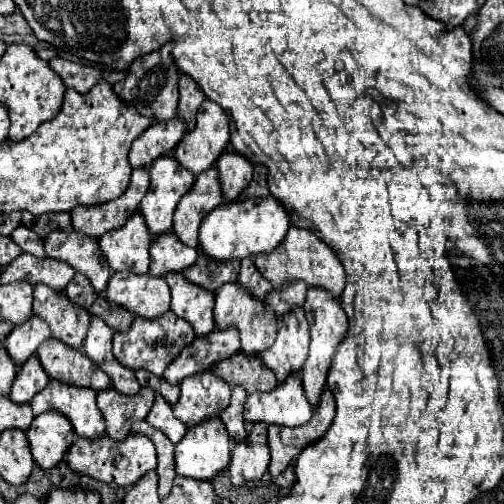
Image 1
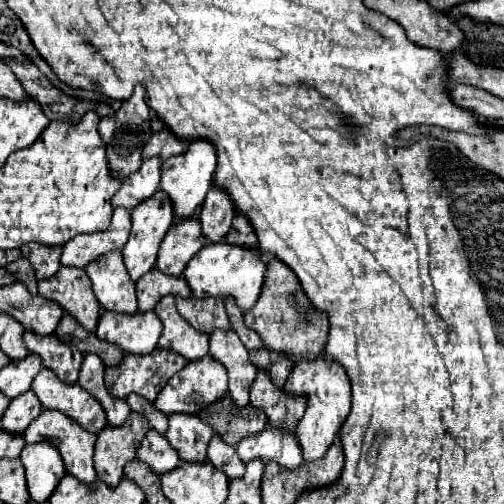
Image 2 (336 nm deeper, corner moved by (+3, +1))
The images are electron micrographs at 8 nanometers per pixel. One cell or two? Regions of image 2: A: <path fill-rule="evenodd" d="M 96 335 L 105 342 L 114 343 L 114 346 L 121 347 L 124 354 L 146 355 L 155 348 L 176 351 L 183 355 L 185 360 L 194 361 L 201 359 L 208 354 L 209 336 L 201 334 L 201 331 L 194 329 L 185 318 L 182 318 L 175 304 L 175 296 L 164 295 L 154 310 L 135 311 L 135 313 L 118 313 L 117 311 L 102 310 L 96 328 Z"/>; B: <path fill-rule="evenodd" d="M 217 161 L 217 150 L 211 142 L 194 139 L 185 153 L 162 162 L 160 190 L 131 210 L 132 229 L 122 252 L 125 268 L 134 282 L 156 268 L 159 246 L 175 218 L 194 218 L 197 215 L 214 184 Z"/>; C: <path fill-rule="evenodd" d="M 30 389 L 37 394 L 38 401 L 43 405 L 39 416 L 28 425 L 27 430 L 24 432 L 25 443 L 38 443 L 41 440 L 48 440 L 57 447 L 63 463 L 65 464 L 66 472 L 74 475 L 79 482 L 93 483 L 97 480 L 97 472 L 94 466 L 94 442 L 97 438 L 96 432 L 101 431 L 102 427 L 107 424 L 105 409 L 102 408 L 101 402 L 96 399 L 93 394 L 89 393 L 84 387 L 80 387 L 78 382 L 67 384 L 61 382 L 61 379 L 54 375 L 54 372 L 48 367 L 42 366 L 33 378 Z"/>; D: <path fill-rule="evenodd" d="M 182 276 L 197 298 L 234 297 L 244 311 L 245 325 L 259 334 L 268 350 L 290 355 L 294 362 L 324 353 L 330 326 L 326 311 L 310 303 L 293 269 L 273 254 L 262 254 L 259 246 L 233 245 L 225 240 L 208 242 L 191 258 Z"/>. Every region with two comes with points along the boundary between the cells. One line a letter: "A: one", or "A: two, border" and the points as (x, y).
A: two, border (154, 309), (154, 313), (162, 326), (156, 343), (158, 347)
B: two, border (160, 190), (168, 196), (175, 217)
C: two, border (44, 408), (56, 408), (68, 414), (87, 430), (95, 433)
D: two, border (262, 254), (261, 257), (266, 267), (260, 294), (256, 301), (244, 312)

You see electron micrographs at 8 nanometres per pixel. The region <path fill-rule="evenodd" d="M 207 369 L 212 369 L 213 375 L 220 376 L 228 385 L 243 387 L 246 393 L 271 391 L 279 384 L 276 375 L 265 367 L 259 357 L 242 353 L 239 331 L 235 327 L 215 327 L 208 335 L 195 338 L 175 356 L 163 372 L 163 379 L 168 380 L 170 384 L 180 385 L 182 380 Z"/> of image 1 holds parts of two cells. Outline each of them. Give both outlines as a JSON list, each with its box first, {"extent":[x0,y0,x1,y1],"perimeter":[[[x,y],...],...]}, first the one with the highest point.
[{"extent":[163,327,240,385],"perimeter":[[[215,327],[208,335],[195,338],[188,347],[183,348],[163,372],[163,379],[180,385],[189,376],[207,371],[240,351],[240,335],[235,327]]]},{"extent":[211,351,279,393],"perimeter":[[[242,351],[237,352],[235,356],[230,356],[227,360],[216,363],[211,369],[213,375],[220,376],[230,386],[243,387],[246,393],[271,391],[279,384],[276,375],[265,367],[259,357],[247,356]]]}]

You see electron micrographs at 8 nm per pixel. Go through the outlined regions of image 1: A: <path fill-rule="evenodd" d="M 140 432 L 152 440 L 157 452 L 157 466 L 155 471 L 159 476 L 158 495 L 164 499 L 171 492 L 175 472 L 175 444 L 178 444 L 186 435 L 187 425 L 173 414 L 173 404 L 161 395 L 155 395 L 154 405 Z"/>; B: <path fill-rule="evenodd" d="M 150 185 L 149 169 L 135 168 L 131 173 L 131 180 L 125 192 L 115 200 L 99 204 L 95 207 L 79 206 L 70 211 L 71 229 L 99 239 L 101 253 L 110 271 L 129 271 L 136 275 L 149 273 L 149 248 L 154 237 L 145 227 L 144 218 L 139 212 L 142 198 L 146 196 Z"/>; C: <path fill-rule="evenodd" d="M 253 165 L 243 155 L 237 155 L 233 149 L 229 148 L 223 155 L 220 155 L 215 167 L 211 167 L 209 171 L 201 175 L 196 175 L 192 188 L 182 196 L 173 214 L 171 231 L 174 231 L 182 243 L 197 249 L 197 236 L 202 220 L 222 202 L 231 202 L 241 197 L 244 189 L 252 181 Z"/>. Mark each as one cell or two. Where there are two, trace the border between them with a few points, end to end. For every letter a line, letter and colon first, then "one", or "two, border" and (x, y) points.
A: two, border (145, 421), (147, 420), (159, 429), (174, 444)
B: two, border (138, 211), (136, 210), (120, 227), (108, 230), (98, 238)
C: two, border (216, 166), (220, 192), (226, 201)

